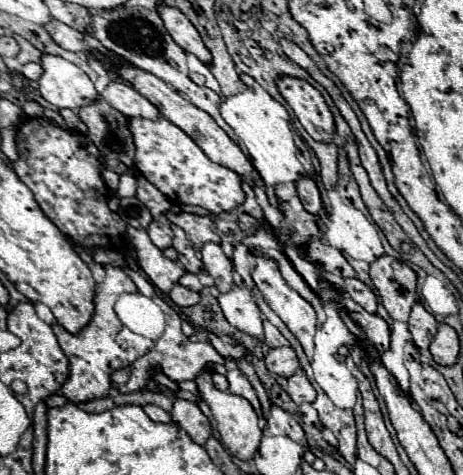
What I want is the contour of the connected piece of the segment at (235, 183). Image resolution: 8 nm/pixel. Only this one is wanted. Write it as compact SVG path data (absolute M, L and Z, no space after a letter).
M133 117L133 119L129 119L129 129L133 133L133 141L137 147L135 167L171 203L199 205L213 213L231 211L243 203L245 195L241 191L241 177L235 171L231 171L219 163L213 163L197 147L197 143L191 137L187 137L177 125L169 123L163 117L159 117L159 121Z

